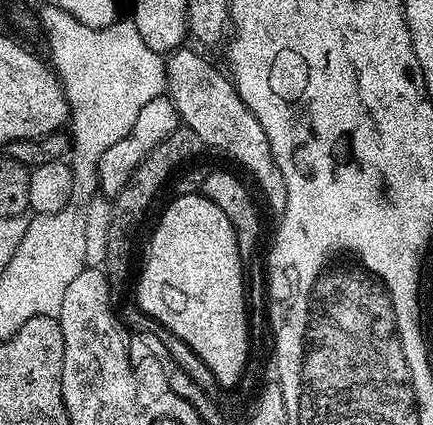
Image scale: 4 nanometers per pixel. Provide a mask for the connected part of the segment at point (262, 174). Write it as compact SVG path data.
M185 45L176 48L167 56L164 64L164 73L168 78L166 98L172 102L179 122L194 129L198 137L204 142L205 148L216 151L223 151L227 156L236 155L240 160L248 164L248 167L255 171L256 178L260 179L261 187L268 193L272 207L276 207L279 216L284 214L286 209L286 181L282 181L282 171L274 161L274 153L270 149L270 141L266 137L266 129L258 125L254 113L242 101L242 97L236 91L236 85L227 74L224 75L212 63L207 63L196 51L191 51L191 46Z

